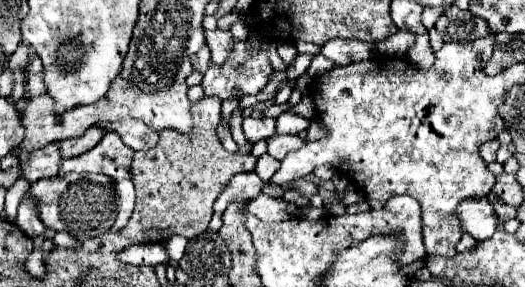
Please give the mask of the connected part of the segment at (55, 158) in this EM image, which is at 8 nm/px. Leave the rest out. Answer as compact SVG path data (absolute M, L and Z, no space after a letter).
M52 142L42 150L34 150L30 156L30 162L20 164L22 176L28 178L28 182L36 182L40 178L56 176L62 166L62 154L60 154L60 142Z

